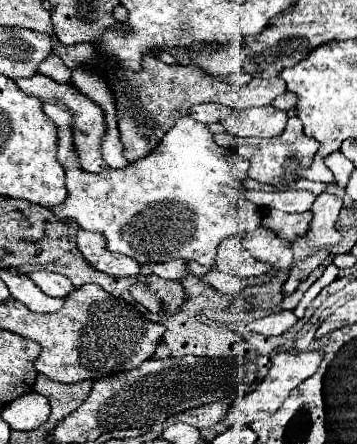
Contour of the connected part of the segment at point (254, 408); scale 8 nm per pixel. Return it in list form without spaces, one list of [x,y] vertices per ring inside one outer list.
[[[282,349],[274,361],[272,367],[268,371],[268,375],[258,383],[258,387],[248,393],[244,399],[236,401],[230,411],[226,421],[230,425],[244,425],[244,423],[252,423],[256,419],[264,419],[268,415],[272,415],[274,411],[278,411],[278,407],[284,403],[284,399],[290,395],[290,389],[294,389],[296,385],[300,385],[302,381],[306,381],[308,377],[312,377],[320,365],[324,357],[322,349],[314,349],[314,351],[298,351],[298,349]]]

